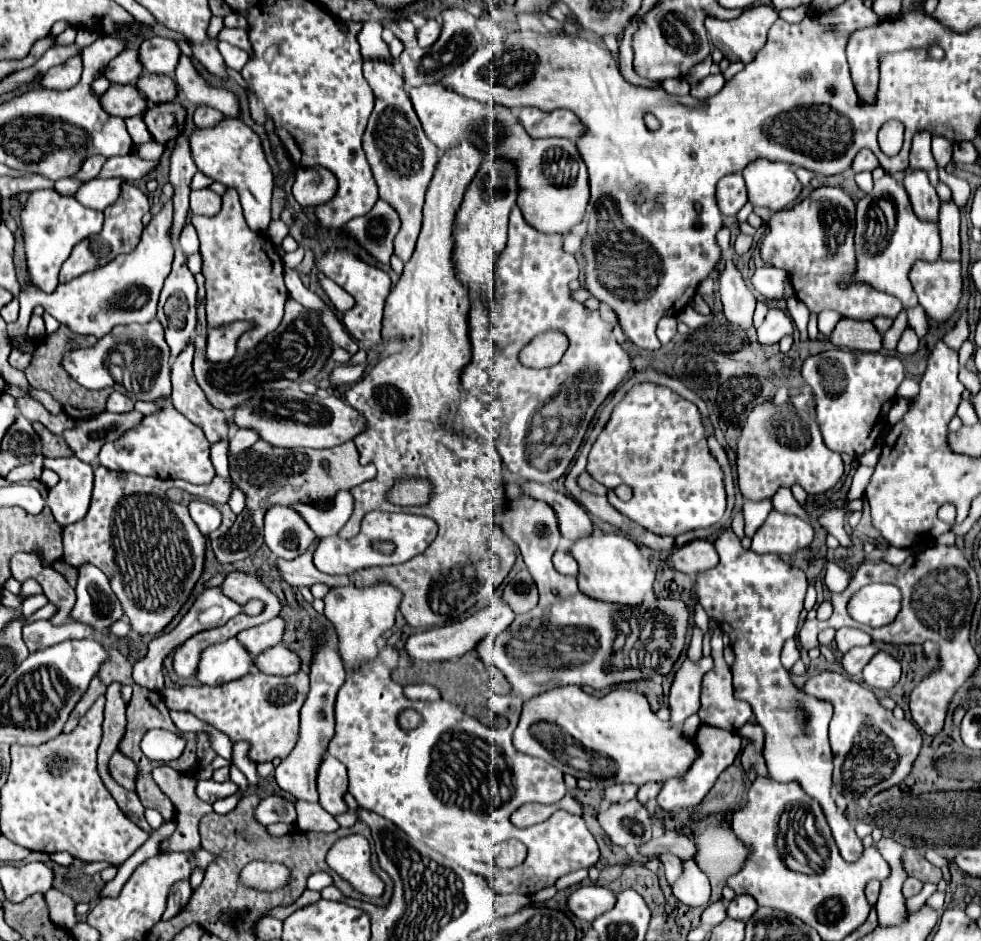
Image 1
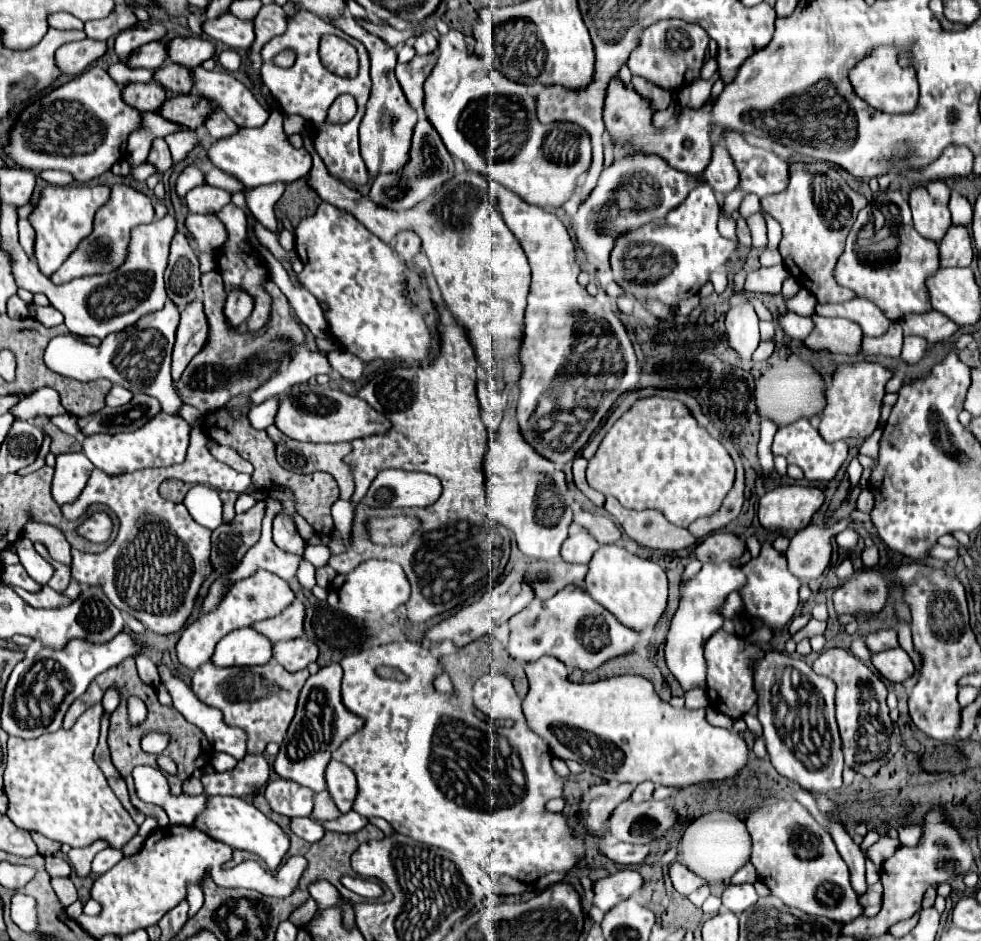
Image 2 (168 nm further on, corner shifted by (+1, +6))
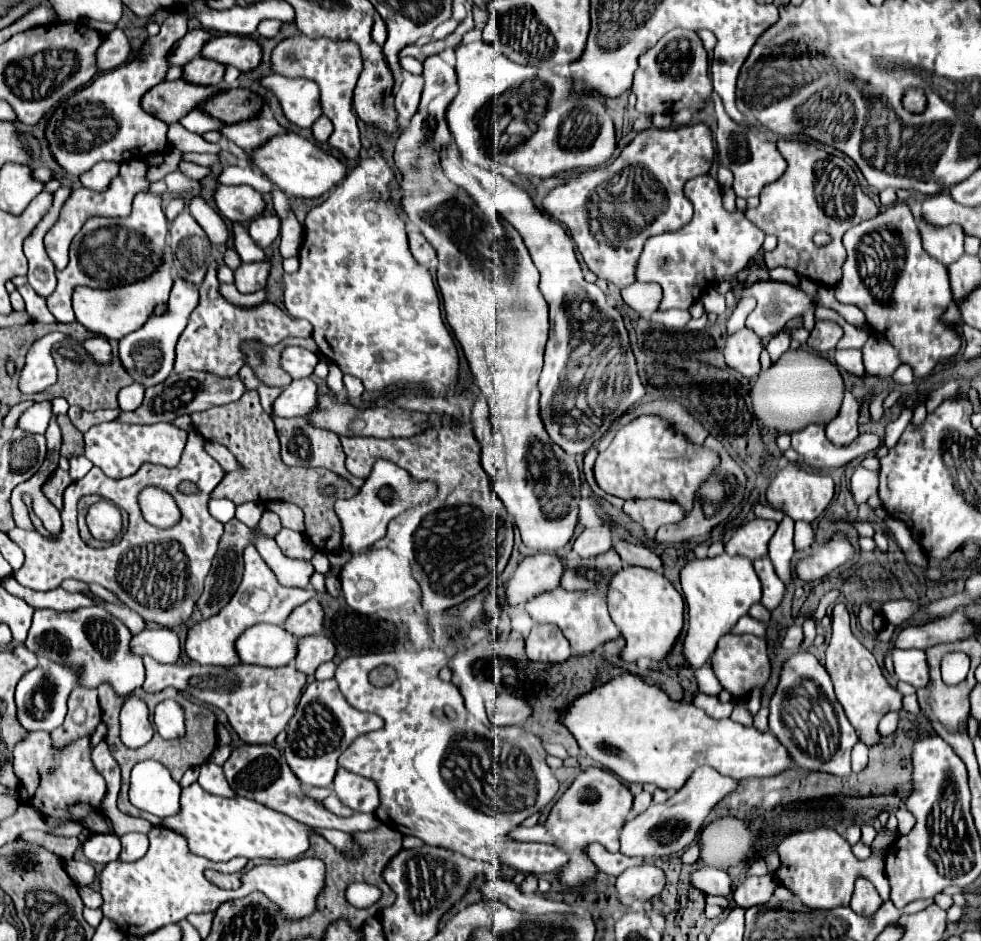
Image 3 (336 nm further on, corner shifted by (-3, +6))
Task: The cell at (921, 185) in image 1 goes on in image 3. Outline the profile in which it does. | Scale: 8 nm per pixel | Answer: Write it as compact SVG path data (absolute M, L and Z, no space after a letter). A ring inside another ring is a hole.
M919 223L919 231L923 239L923 249L945 267L961 259L961 255L965 253L965 235L961 227L923 227L923 223Z

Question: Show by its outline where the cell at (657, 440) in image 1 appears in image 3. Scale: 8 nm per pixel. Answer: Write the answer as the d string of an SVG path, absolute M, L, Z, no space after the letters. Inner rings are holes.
M643 415L619 429L609 449L599 453L595 479L609 495L623 499L667 499L689 511L699 483L707 481L717 465L719 457L713 451L689 443L681 433L669 429L669 423L661 417Z

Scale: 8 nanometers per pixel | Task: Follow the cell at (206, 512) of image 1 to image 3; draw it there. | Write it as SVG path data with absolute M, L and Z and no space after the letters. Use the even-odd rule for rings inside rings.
M211 499L209 511L215 515L215 519L221 519L221 523L227 523L235 517L235 505L227 499Z

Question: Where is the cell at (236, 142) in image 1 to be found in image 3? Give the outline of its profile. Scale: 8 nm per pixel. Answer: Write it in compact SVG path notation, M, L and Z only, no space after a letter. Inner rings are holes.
M293 133L269 139L263 147L253 151L251 155L253 155L255 167L259 167L269 177L269 181L273 181L279 189L283 189L287 195L293 195L293 197L317 199L323 193L333 191L337 183L347 177L345 161L321 149L317 143Z

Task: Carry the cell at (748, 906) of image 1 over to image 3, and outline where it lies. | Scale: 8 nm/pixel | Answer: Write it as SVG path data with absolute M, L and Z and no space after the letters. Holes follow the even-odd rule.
M747 875L737 887L735 887L735 895L733 901L739 907L753 907L759 903L767 903L773 897L773 891L777 887L777 879L773 875L763 875L763 877L753 877Z

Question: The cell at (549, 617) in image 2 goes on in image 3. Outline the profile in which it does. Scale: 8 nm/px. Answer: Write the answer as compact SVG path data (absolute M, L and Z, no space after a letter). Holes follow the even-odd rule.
M557 587L553 591L541 593L535 599L531 599L527 603L527 611L537 623L557 625L563 631L563 635L567 635L575 655L591 653L605 641L619 637L619 629L615 627L615 623L609 617L609 611L607 611L605 595L595 595L595 593L575 595L575 591L565 591L563 587Z

